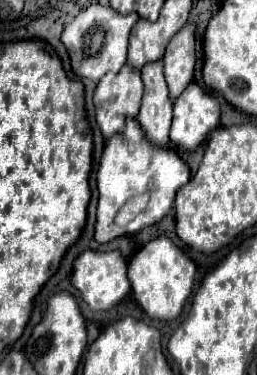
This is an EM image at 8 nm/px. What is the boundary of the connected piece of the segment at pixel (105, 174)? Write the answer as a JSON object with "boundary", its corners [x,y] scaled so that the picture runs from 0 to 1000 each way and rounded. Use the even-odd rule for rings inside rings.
{"boundary":[[[525,317],[494,323],[494,344],[479,349],[479,360],[440,360],[432,371],[416,371],[377,456],[385,547],[370,643],[416,648],[447,632],[541,621],[549,611],[619,595],[665,563],[681,515],[696,509],[696,499],[735,488],[735,472],[743,461],[728,435],[673,397],[603,397],[556,365],[541,328]]]}

